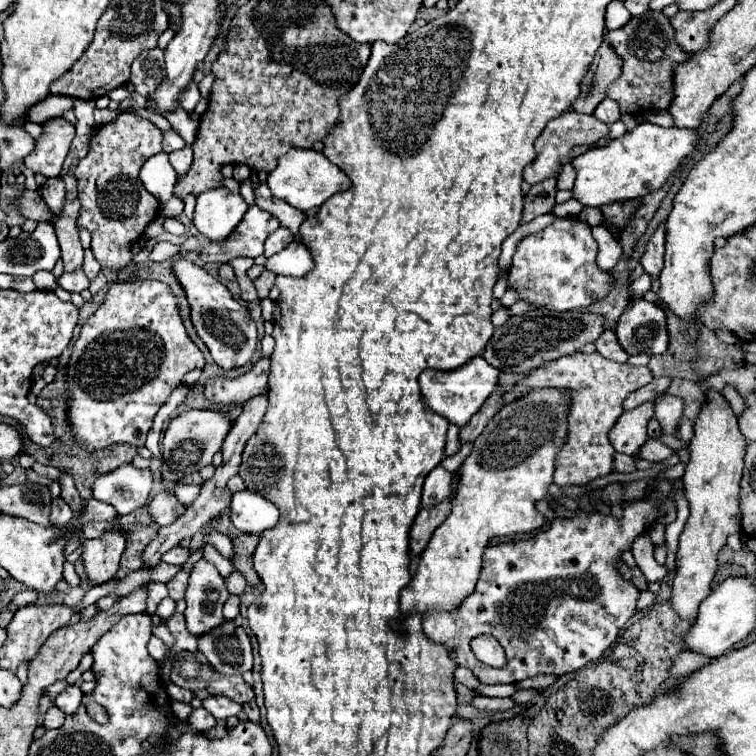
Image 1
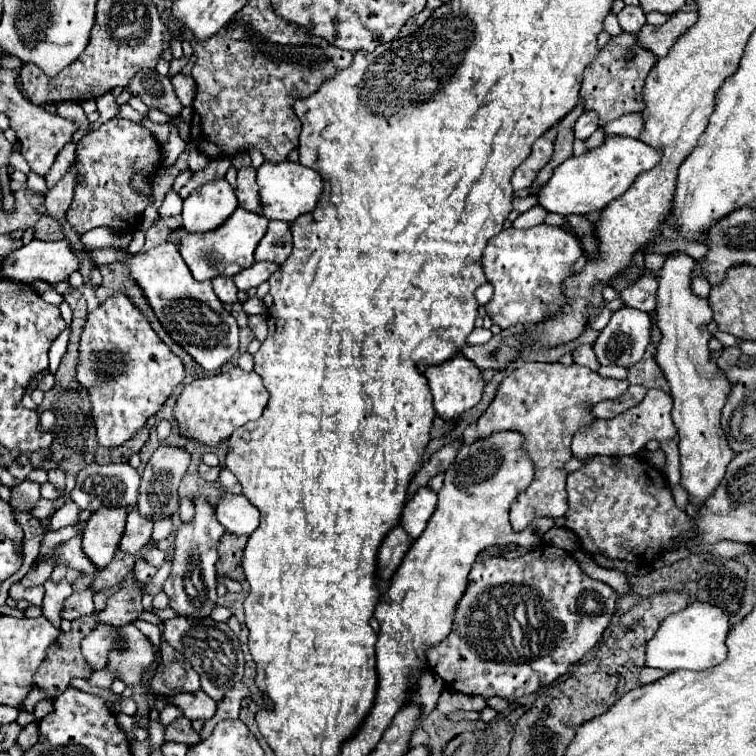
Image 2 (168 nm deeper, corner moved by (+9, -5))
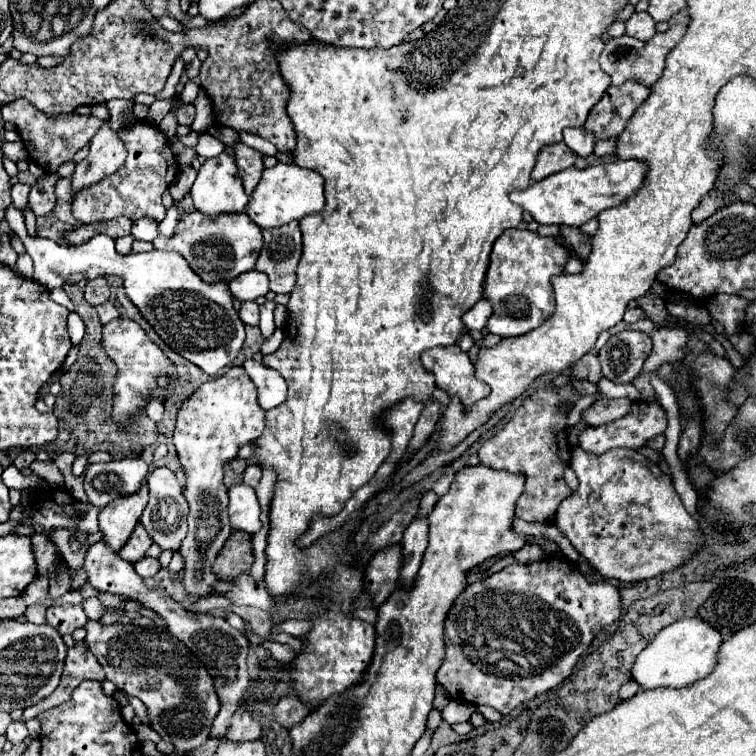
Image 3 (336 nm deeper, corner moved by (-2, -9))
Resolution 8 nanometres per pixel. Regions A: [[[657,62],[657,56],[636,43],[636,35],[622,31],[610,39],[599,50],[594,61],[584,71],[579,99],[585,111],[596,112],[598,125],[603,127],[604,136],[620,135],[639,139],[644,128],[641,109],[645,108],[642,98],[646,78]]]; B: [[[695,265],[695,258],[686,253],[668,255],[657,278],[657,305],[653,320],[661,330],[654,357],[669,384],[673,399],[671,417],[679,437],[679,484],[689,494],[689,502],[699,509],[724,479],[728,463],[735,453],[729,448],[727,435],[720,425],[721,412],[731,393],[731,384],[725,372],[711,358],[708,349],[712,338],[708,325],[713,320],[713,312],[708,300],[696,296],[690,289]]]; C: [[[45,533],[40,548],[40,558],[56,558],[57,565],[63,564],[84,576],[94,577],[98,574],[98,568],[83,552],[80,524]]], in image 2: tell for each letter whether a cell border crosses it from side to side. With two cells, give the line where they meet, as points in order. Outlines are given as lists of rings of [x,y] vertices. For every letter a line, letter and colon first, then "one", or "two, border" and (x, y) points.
A: two, border (640, 113), (633, 112), (621, 115), (607, 122), (603, 127)
B: one
C: two, border (80, 536), (77, 534), (64, 541), (53, 551), (53, 556)

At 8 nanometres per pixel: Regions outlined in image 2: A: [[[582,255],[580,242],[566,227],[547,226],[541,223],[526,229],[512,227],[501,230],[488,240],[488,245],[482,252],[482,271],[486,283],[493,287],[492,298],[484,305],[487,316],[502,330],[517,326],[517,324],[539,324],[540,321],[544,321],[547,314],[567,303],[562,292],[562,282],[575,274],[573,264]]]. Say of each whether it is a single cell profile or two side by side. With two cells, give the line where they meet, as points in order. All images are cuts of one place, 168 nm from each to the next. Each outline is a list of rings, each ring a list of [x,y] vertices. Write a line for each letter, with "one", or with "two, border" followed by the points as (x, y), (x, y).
A: one

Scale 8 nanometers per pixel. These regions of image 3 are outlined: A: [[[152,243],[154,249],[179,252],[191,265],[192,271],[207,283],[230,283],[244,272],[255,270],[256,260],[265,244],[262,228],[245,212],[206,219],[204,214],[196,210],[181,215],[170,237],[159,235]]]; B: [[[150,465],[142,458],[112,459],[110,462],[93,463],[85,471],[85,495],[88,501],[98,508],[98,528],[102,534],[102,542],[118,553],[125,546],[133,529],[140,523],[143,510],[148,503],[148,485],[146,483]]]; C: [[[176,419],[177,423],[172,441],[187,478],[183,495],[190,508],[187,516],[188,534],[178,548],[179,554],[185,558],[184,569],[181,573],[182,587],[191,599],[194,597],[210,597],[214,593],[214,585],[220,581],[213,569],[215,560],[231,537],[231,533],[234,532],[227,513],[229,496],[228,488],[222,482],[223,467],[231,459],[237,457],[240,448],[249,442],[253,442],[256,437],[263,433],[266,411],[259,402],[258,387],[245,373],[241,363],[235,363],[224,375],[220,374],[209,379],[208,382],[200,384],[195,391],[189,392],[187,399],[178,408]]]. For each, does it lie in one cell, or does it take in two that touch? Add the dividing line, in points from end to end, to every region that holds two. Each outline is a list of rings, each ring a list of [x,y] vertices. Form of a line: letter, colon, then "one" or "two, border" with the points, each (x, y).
A: one
B: two, border (145, 483), (133, 494), (123, 498), (115, 498), (100, 510)
C: one

